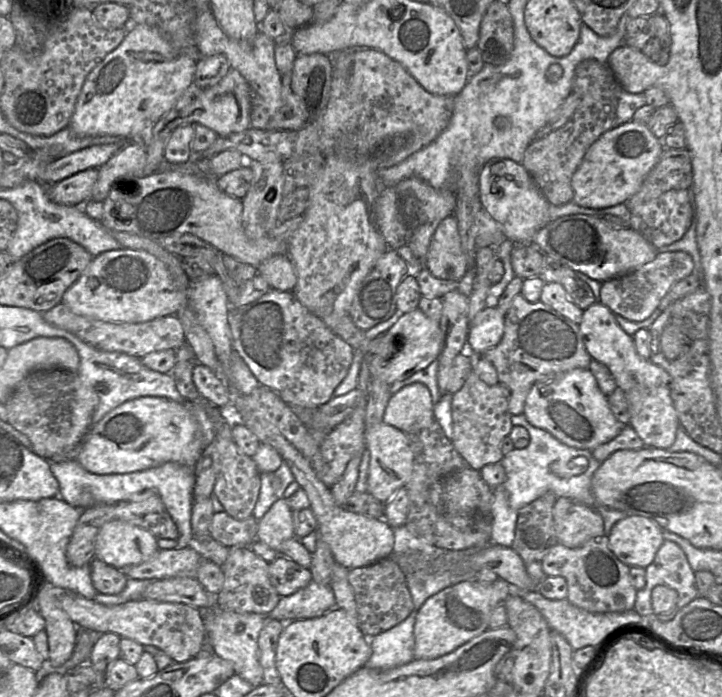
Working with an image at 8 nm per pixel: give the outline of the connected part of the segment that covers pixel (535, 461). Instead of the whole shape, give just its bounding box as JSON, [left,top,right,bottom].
[490,415,628,547]

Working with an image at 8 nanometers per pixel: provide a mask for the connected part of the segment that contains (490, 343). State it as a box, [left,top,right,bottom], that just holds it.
[467,307,505,356]

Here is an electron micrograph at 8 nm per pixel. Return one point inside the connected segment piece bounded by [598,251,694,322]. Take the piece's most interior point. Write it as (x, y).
(635, 296)

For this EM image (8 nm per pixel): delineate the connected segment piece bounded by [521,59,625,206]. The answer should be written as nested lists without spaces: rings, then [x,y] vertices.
[[[594,59],[581,61],[573,77],[572,92],[580,95],[581,101],[572,117],[560,128],[553,130],[546,136],[533,140],[525,149],[521,162],[526,171],[530,174],[545,198],[555,206],[564,205],[572,201],[574,192],[572,188],[572,176],[583,160],[584,155],[590,146],[606,131],[616,126],[616,109],[619,97],[623,91],[613,71],[606,63]]]

